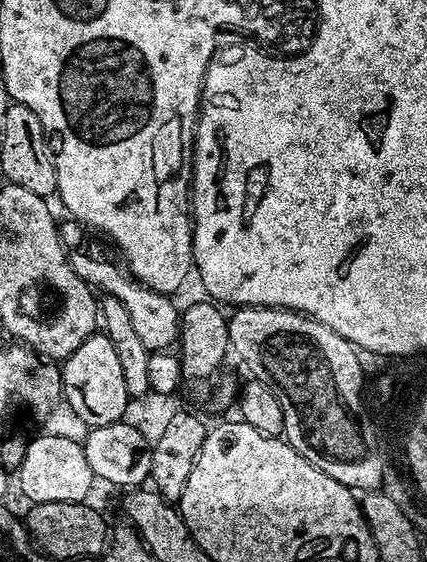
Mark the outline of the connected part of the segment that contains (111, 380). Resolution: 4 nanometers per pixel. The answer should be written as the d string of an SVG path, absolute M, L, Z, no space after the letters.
M95 332L83 342L60 367L63 402L69 405L92 427L122 421L131 408L123 368L111 340L104 332Z

